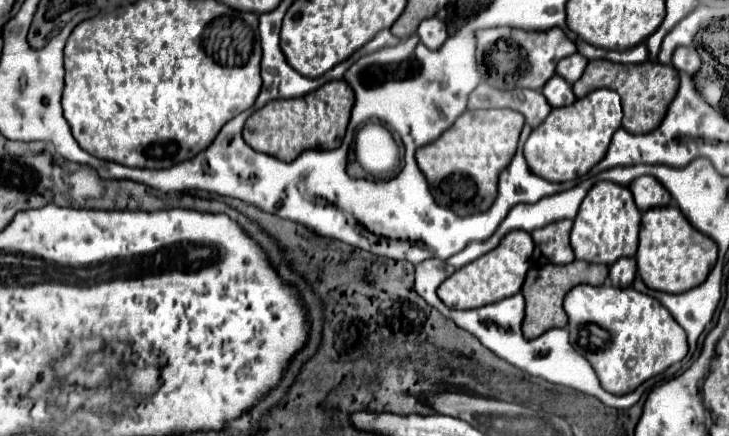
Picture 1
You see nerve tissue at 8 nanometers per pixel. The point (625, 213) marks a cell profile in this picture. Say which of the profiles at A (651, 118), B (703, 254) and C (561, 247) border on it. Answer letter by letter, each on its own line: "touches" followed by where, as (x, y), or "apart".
A: apart
B: touches (638, 234)
C: touches (569, 240)

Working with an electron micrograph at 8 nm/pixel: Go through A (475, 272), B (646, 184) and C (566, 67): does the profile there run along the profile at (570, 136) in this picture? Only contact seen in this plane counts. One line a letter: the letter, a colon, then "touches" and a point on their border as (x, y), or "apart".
A: apart
B: apart
C: apart

